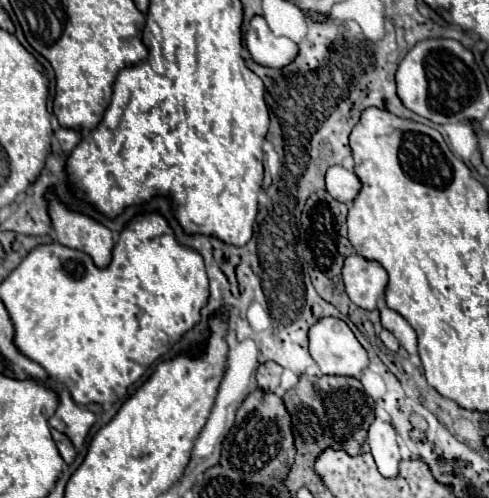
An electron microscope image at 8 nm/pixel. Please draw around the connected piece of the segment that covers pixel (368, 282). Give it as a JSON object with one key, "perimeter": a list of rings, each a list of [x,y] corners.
{"perimeter":[[[348,256],[342,268],[342,280],[348,298],[356,306],[364,310],[374,310],[378,298],[386,290],[388,274],[378,262],[366,260],[362,256]]]}

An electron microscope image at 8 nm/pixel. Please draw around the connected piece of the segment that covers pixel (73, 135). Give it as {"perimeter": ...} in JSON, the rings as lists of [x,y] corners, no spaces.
{"perimeter":[[[58,128],[54,132],[54,136],[58,138],[62,152],[66,152],[66,154],[72,152],[74,146],[80,142],[80,132],[78,130],[70,130],[70,128]]]}

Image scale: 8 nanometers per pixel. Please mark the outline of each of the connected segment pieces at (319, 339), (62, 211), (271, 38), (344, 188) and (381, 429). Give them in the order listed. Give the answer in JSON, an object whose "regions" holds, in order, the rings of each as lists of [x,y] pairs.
{"regions":[[[[322,318],[310,328],[310,354],[312,354],[314,362],[320,366],[320,372],[330,374],[330,376],[360,378],[362,370],[368,368],[366,350],[356,340],[356,336],[348,328],[348,324],[338,318]]],[[[52,194],[48,198],[50,198],[50,216],[54,222],[58,242],[66,248],[76,248],[88,254],[98,268],[106,268],[112,260],[114,248],[112,232],[80,212],[70,212]]],[[[254,16],[246,32],[246,48],[252,60],[266,68],[284,68],[298,56],[298,46],[290,38],[274,36],[262,16]]],[[[332,166],[326,172],[326,190],[338,202],[352,204],[352,200],[360,192],[360,188],[362,188],[362,182],[352,170],[346,170],[342,166]]],[[[374,420],[368,430],[368,444],[370,454],[374,456],[374,462],[378,466],[378,472],[384,478],[396,478],[398,464],[402,460],[396,442],[396,430],[382,420]]]]}

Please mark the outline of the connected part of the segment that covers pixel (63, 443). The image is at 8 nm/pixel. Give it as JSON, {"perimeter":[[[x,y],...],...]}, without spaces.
{"perimeter":[[[52,430],[52,438],[54,438],[54,442],[56,442],[56,448],[58,448],[62,460],[64,460],[66,464],[72,464],[74,456],[76,456],[72,442],[68,442],[68,438],[66,438],[64,434],[60,434],[58,430]]]}

